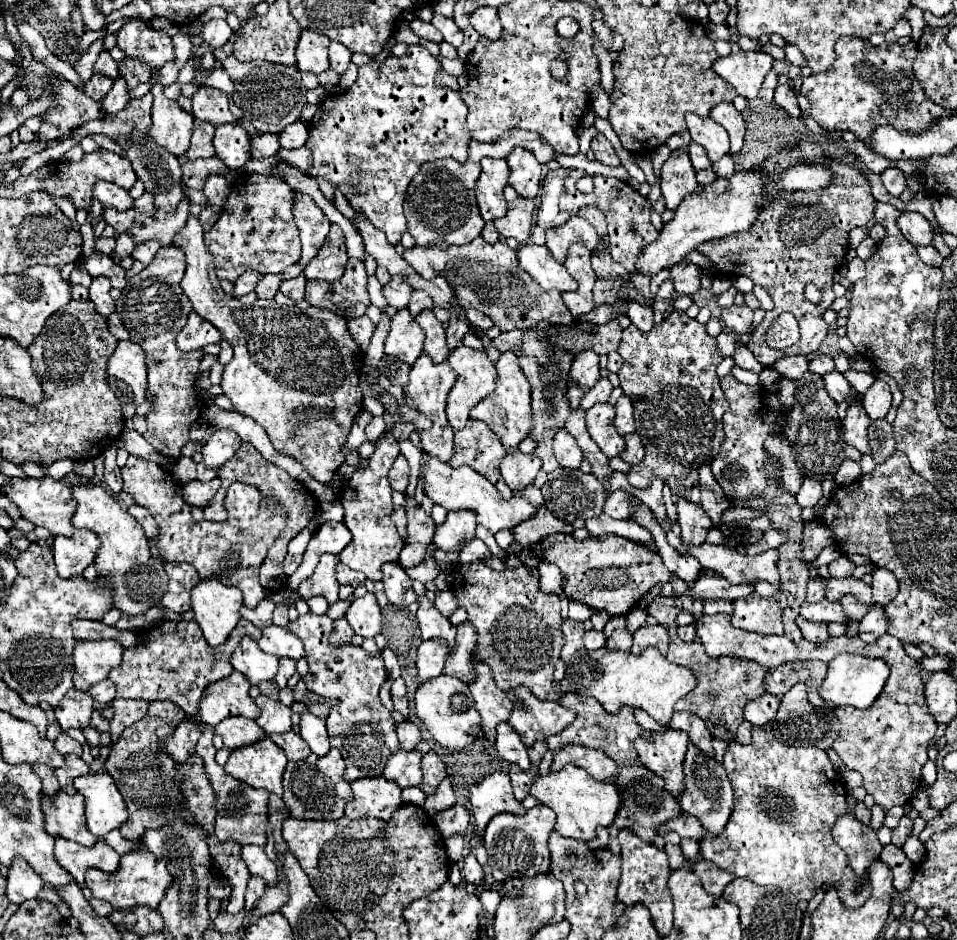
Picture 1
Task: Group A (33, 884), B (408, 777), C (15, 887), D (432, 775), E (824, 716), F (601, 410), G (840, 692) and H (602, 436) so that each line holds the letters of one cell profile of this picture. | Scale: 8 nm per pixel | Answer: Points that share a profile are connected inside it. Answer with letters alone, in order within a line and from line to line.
A C
B
D
E
F H
G

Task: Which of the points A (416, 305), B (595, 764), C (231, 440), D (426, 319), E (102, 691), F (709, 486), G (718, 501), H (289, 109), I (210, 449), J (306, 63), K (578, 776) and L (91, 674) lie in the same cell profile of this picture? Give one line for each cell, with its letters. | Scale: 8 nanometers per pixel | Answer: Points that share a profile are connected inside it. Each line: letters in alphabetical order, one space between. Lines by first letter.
A
B
C I
D
E
F G
H
J
K
L

